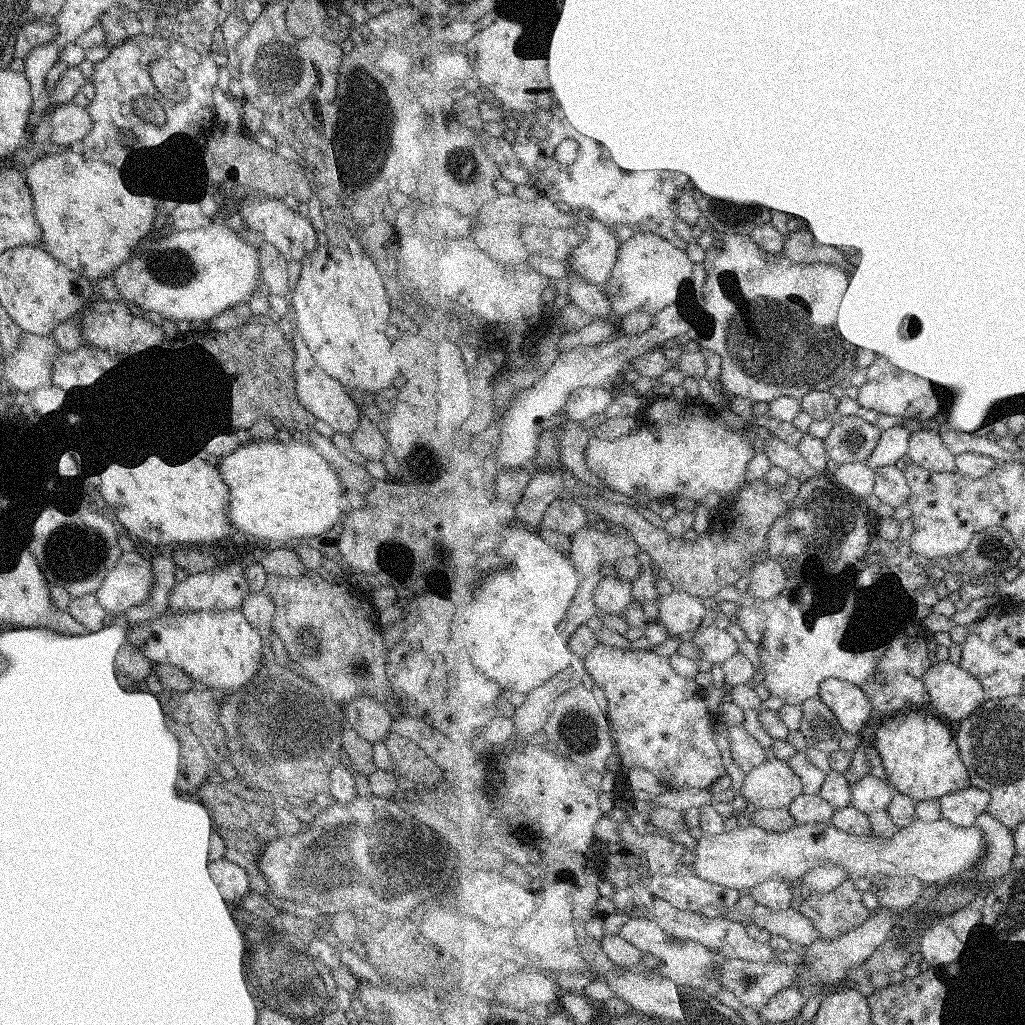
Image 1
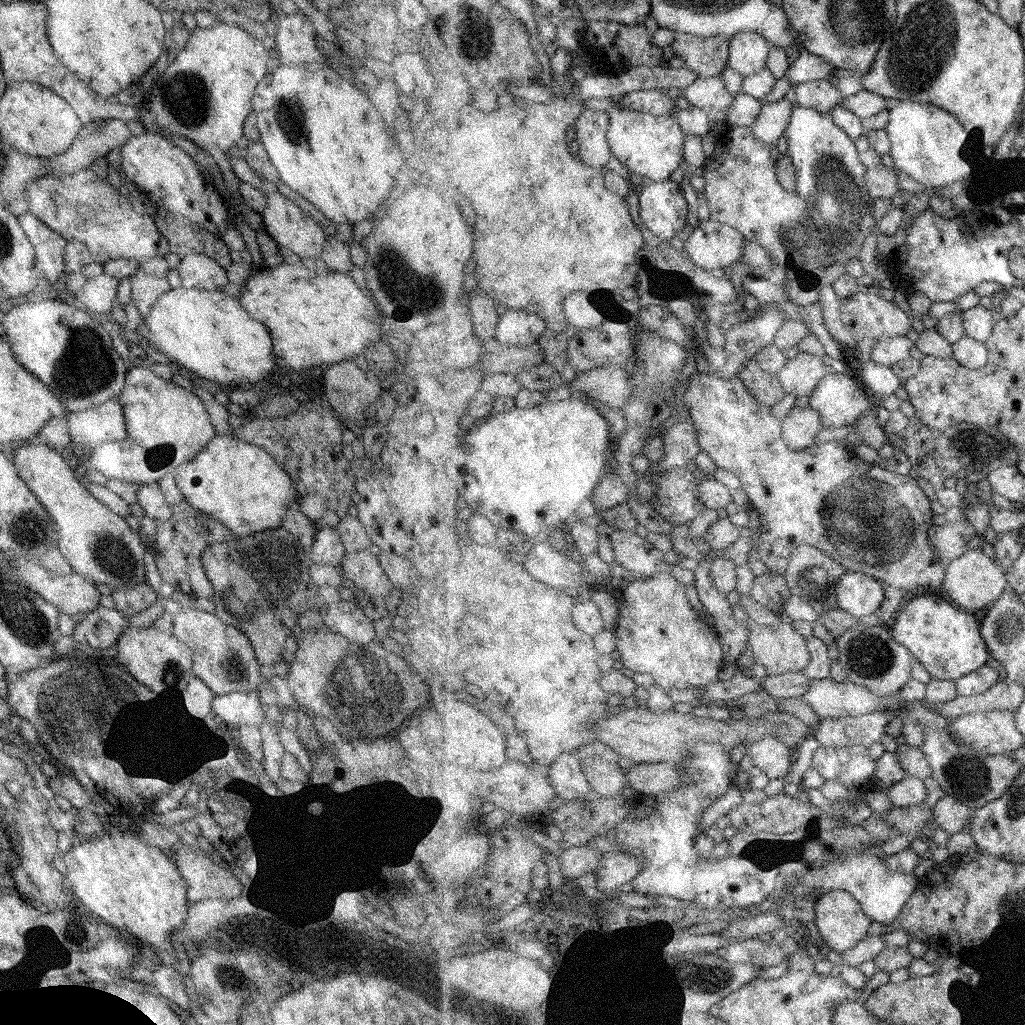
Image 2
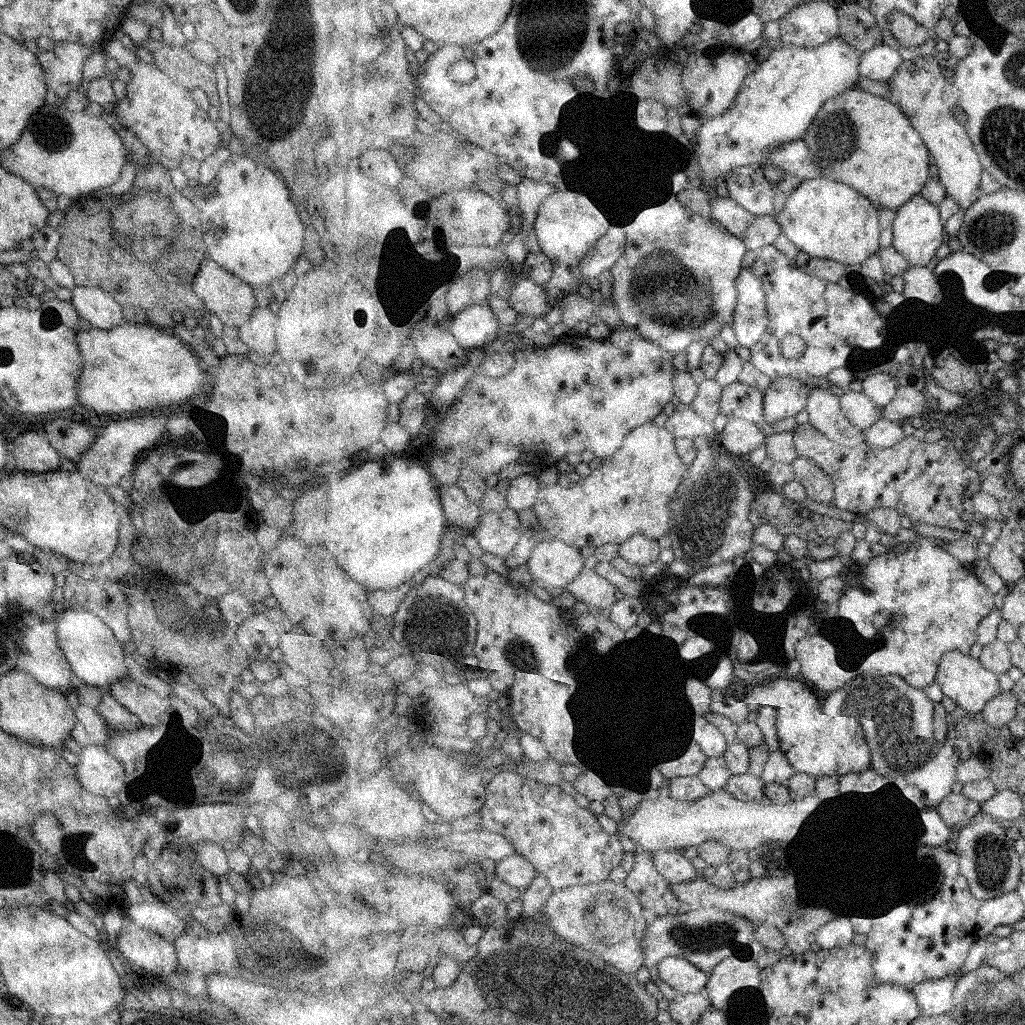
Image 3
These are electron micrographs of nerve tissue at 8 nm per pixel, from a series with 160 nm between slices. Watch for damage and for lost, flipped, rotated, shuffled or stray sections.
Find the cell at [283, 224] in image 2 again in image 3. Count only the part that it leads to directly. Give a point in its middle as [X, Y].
[224, 295]

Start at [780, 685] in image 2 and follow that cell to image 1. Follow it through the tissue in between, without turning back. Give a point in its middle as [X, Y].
[807, 810]

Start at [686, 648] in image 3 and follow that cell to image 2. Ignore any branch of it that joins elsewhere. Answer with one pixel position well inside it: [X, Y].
[860, 595]

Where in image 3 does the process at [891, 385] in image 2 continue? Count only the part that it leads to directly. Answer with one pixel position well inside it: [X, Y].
[740, 438]

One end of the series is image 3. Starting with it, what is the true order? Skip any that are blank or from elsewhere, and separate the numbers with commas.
3, 1, 2

